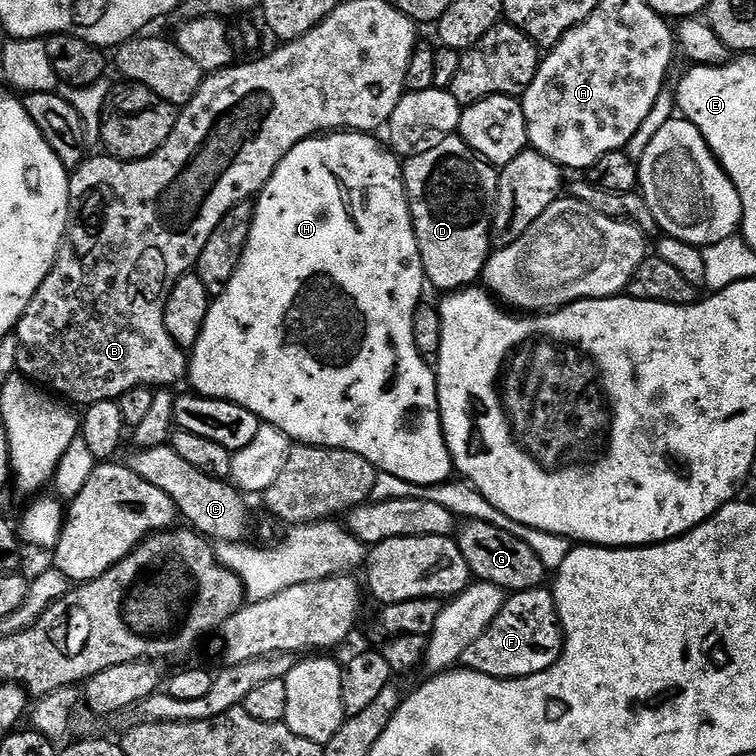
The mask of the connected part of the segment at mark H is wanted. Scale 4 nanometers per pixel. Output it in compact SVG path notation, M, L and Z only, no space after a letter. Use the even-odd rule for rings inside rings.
M336 130L331 134L317 134L307 140L298 142L298 146L294 146L294 150L290 150L290 154L286 154L282 158L282 162L278 162L274 174L268 179L264 189L255 197L252 225L250 226L250 238L244 248L242 258L234 270L234 278L230 278L228 285L209 303L206 322L202 326L202 334L198 338L196 345L190 350L186 380L187 383L192 383L191 391L193 393L209 396L215 400L229 400L238 406L242 406L246 410L250 410L261 422L273 424L278 430L285 432L289 441L299 442L301 445L311 446L313 448L337 448L338 450L353 452L362 458L366 458L381 473L384 472L394 475L396 478L402 478L403 482L419 485L442 484L453 475L454 465L452 455L448 453L448 444L444 440L444 428L440 425L440 403L438 402L438 394L436 393L436 373L433 365L429 361L424 360L422 354L418 354L418 346L414 342L414 314L416 313L417 306L422 302L423 296L420 295L423 294L424 288L426 289L424 263L420 257L418 238L412 225L412 211L408 205L408 192L404 188L404 169L401 161L385 145L384 149L375 140L376 138L372 134L353 132L351 130Z

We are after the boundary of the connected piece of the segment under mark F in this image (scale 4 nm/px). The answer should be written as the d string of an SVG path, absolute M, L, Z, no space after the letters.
M547 587L531 588L525 592L517 592L509 595L504 601L504 608L494 622L473 642L462 654L460 664L470 669L471 672L493 676L499 680L520 680L523 676L533 676L539 672L545 672L550 666L556 664L564 650L565 629L560 626L560 615L556 612L556 598Z

